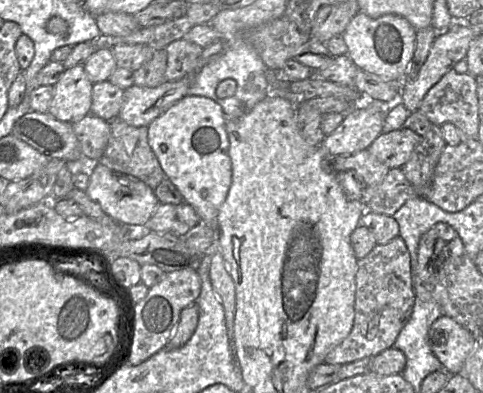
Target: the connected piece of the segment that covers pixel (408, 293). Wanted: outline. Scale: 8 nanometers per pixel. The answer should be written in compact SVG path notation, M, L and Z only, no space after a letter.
M397 236L387 244L377 244L369 254L358 259L355 284L352 330L327 354L324 359L326 364L348 364L374 357L393 347L400 331L411 316L416 299L412 286L410 253L404 240Z

